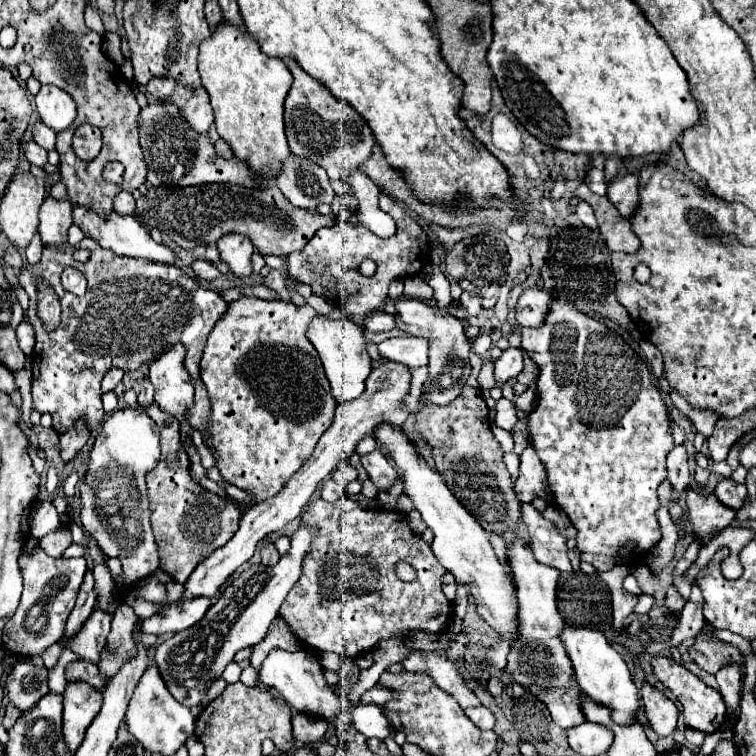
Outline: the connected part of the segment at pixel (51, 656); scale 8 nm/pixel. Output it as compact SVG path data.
M55 644L55 646L49 646L47 650L43 650L43 664L45 664L45 668L47 670L51 670L53 666L55 666L55 662L57 662L57 658L59 658L59 654L61 654L61 650L63 650L63 646L59 646L59 644Z

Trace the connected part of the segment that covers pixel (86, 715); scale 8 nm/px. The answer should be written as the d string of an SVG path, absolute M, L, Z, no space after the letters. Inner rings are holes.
M69 682L63 692L63 736L69 750L77 750L85 730L101 710L101 692L87 682Z

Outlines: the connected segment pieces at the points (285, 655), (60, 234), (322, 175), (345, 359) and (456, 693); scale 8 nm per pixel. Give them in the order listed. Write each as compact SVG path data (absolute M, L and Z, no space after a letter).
M275 648L267 654L267 658L263 660L261 668L257 670L259 680L269 686L275 688L289 704L291 708L303 712L303 714L313 714L319 718L337 718L341 712L347 710L347 702L345 698L337 696L329 684L323 678L323 668L317 662L317 658L313 658L311 654L307 654L305 650L297 650L297 652L287 652L281 648Z
M47 196L39 210L39 234L45 244L67 244L67 230L73 224L73 202L69 198L57 200Z
M291 154L291 158L283 162L275 180L283 196L297 208L315 210L317 204L331 204L335 198L327 172L309 158Z
M315 316L307 328L307 338L315 346L329 382L333 382L333 396L337 402L349 402L363 394L365 378L371 372L371 358L365 350L363 328L349 318L331 320L325 316Z
M411 650L409 656L401 662L405 670L409 672L425 672L429 674L439 688L443 688L447 694L451 694L461 708L479 706L479 698L473 694L473 690L467 688L467 684L461 680L457 668L451 660L441 656L439 652L425 652L425 650Z

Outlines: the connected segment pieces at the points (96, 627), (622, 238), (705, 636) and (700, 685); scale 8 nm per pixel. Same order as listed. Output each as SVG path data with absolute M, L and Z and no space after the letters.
M95 606L95 610L91 612L91 618L87 618L83 630L79 630L79 634L75 634L75 638L61 640L61 644L65 648L73 650L75 654L79 654L83 660L97 662L99 652L103 650L105 638L111 628L111 620L113 620L113 614Z
M585 182L579 184L579 190L575 190L575 196L593 206L601 236L609 250L627 252L627 254L633 254L639 250L639 238L635 238L629 220L615 210L615 206L607 200L607 196L593 194Z
M703 626L701 636L697 636L695 644L689 648L689 656L699 668L703 668L709 674L715 674L727 662L739 662L741 666L745 664L737 648L733 648L731 644L723 644L713 636L711 626Z
M653 656L651 658L651 666L653 666L653 674L655 678L673 692L673 696L677 698L677 702L683 706L683 714L685 714L685 724L693 730L699 730L699 732L705 732L705 734L711 734L711 732L717 732L723 722L725 722L725 716L727 716L727 706L721 698L721 694L707 686L705 682L701 682L695 674L691 674L685 666L677 664L673 658L667 658L667 656Z

